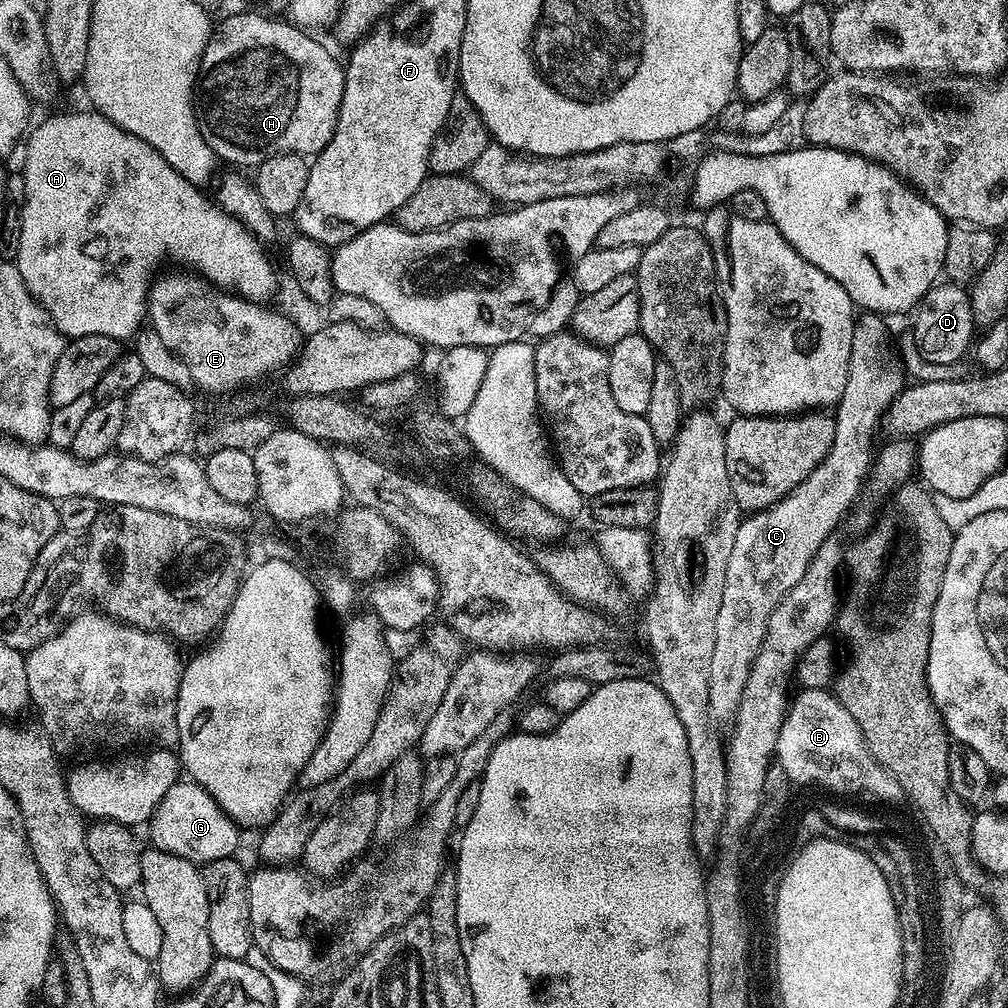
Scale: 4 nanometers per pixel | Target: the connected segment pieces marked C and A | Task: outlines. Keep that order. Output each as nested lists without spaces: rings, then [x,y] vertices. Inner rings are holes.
[[[864,312],[856,317],[846,390],[842,390],[840,403],[834,408],[834,442],[826,458],[822,458],[822,462],[793,492],[779,497],[775,502],[769,503],[772,504],[769,508],[764,508],[753,516],[745,515],[740,521],[738,535],[734,537],[734,550],[730,550],[730,562],[726,562],[726,586],[722,586],[722,606],[718,606],[718,619],[714,629],[714,655],[710,662],[710,714],[713,721],[735,721],[751,668],[759,656],[770,616],[791,588],[800,582],[808,568],[813,567],[815,560],[812,559],[815,558],[816,551],[839,526],[840,519],[855,502],[856,495],[868,476],[868,467],[873,467],[872,431],[877,431],[884,412],[906,386],[903,370],[888,361],[884,350],[888,334],[884,320],[883,315],[874,312]]]
[[[64,112],[61,116],[48,116],[40,125],[31,129],[27,137],[28,149],[24,152],[22,171],[26,178],[26,198],[24,209],[20,212],[20,237],[18,238],[18,254],[14,261],[18,274],[22,274],[22,282],[26,282],[26,290],[48,312],[52,324],[65,338],[102,334],[124,342],[126,338],[135,337],[146,320],[148,311],[148,290],[150,275],[148,271],[152,263],[164,255],[174,256],[193,264],[199,275],[220,286],[231,286],[240,294],[256,294],[252,292],[272,292],[276,288],[276,276],[272,273],[272,264],[268,260],[255,260],[248,253],[250,233],[240,221],[228,215],[215,203],[212,204],[203,196],[197,185],[182,178],[164,158],[159,156],[148,144],[128,142],[132,144],[88,144],[88,132],[80,128],[80,116],[76,112]]]

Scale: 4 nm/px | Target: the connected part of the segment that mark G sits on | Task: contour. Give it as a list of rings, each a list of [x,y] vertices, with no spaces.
[[[188,778],[177,780],[174,786],[170,786],[170,790],[166,790],[166,798],[162,798],[162,802],[158,802],[150,821],[150,827],[152,827],[151,843],[155,847],[166,850],[178,858],[186,858],[191,864],[197,866],[209,864],[218,858],[235,857],[237,855],[236,851],[240,848],[241,829],[236,821],[231,820],[222,811],[218,802],[214,802],[214,798],[210,798],[206,789],[193,784],[191,779]]]

